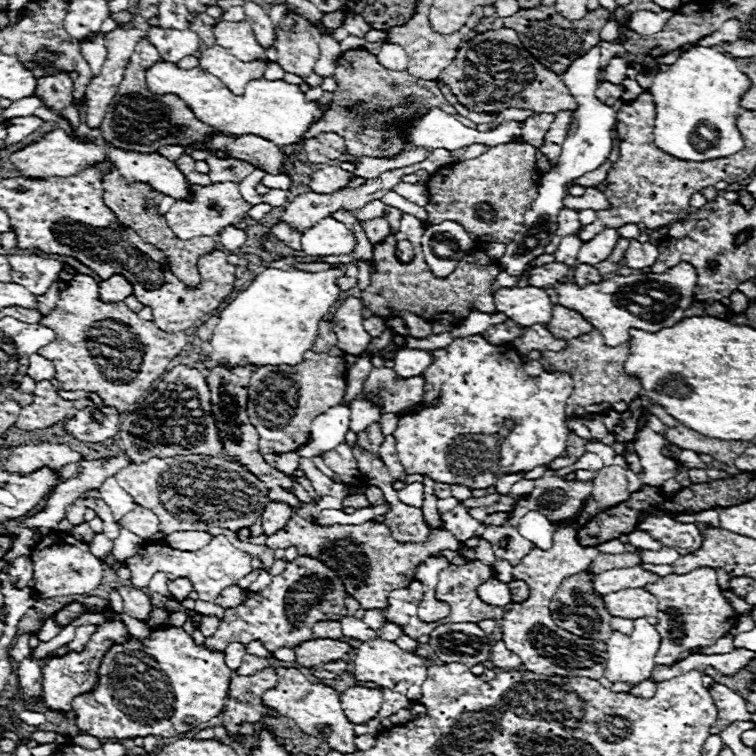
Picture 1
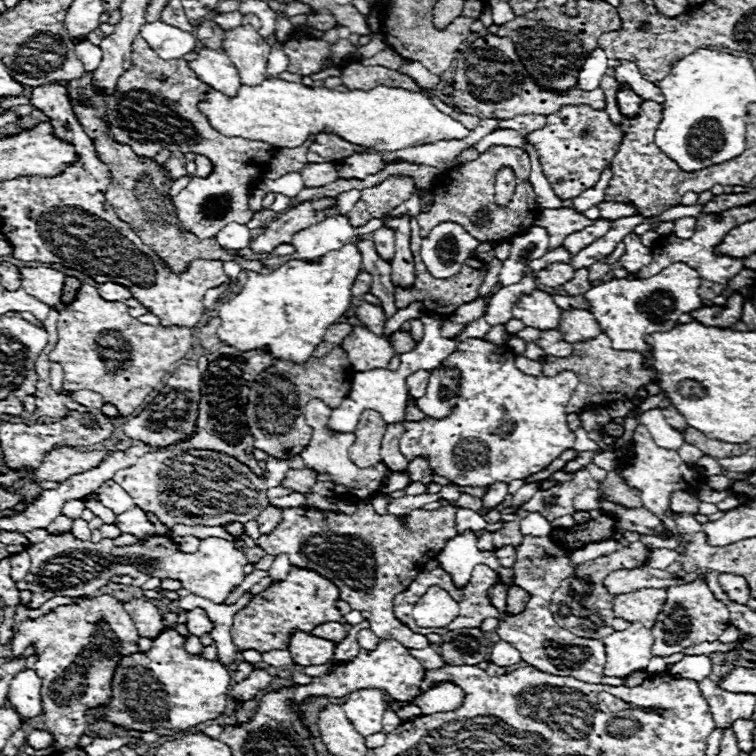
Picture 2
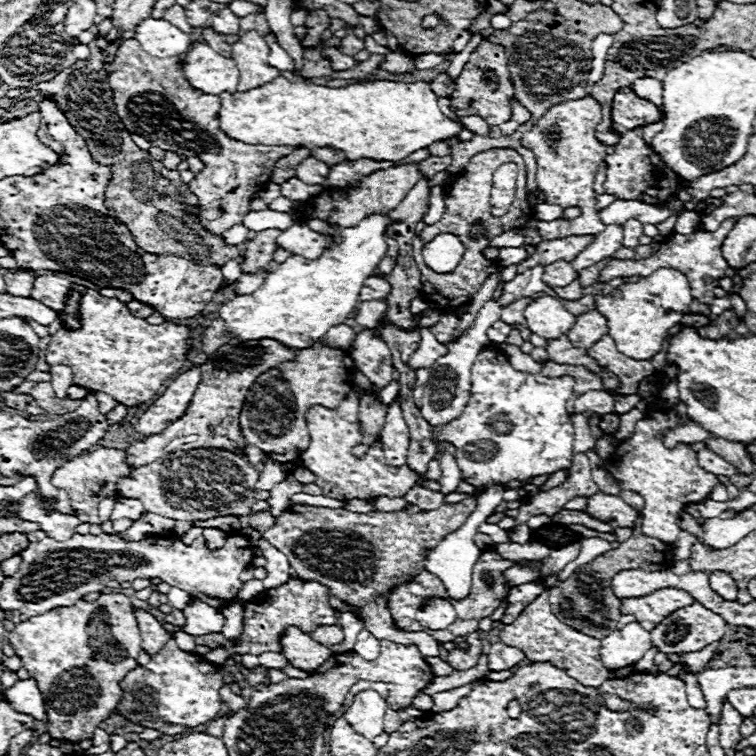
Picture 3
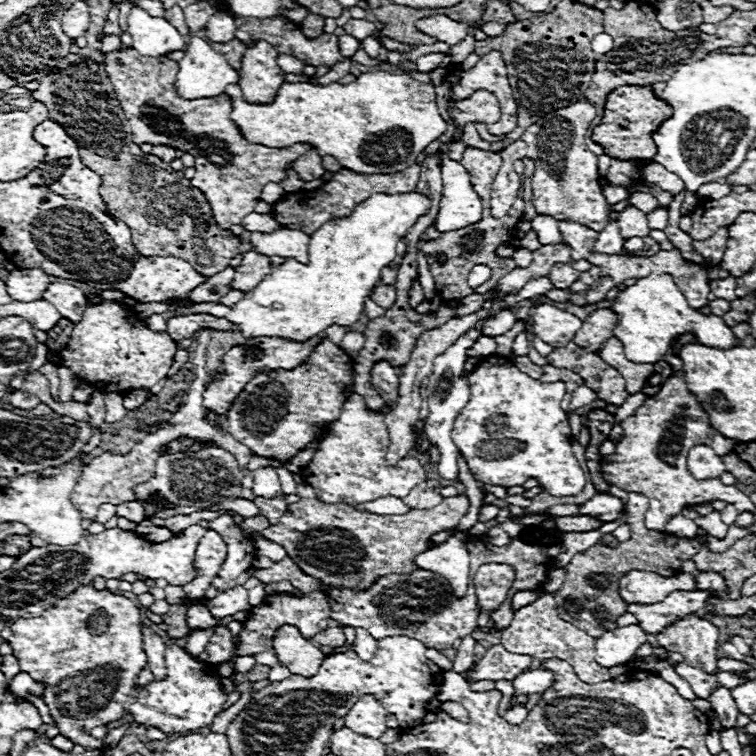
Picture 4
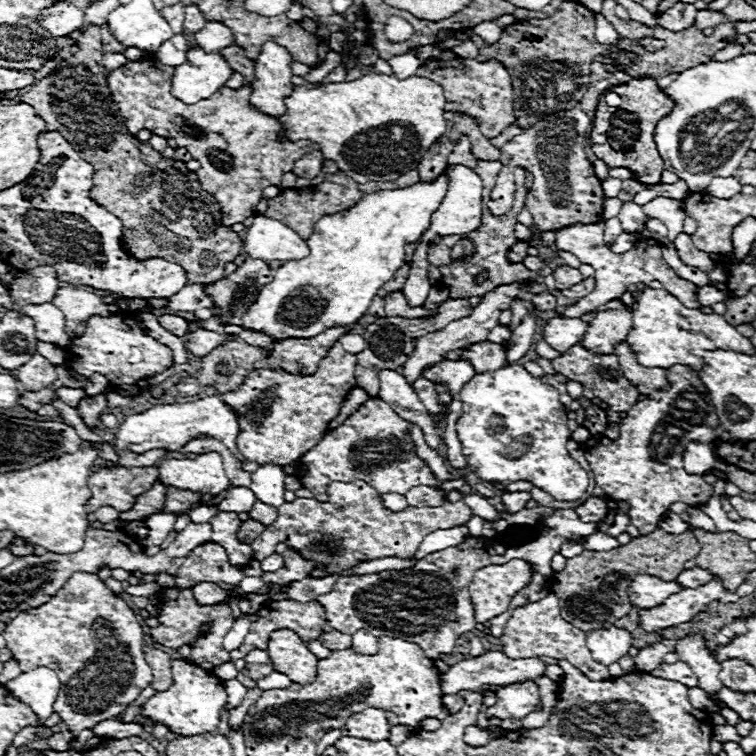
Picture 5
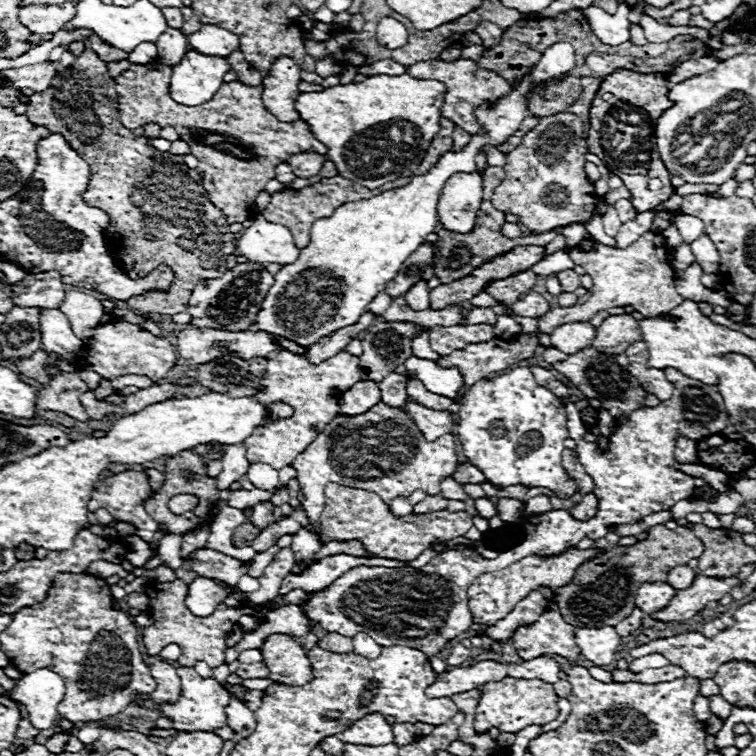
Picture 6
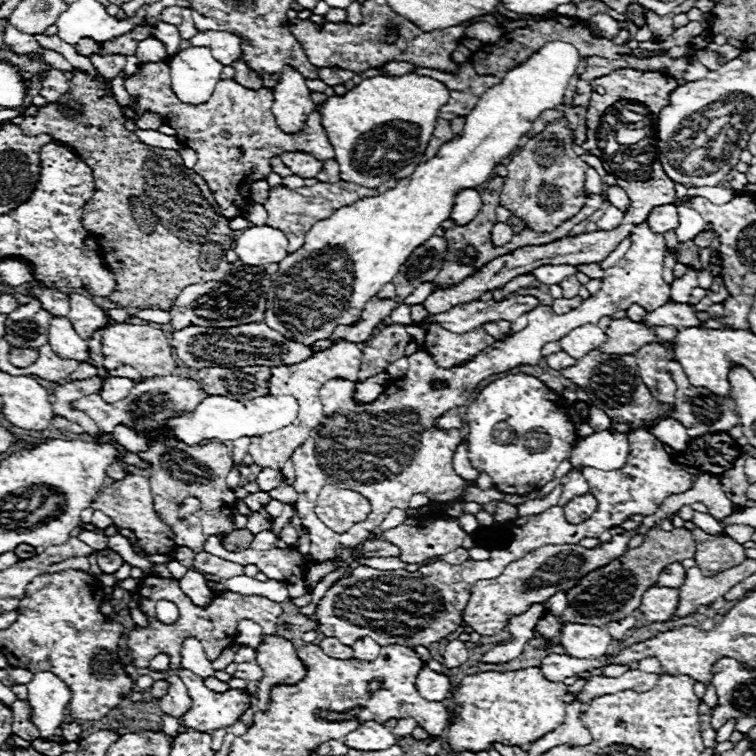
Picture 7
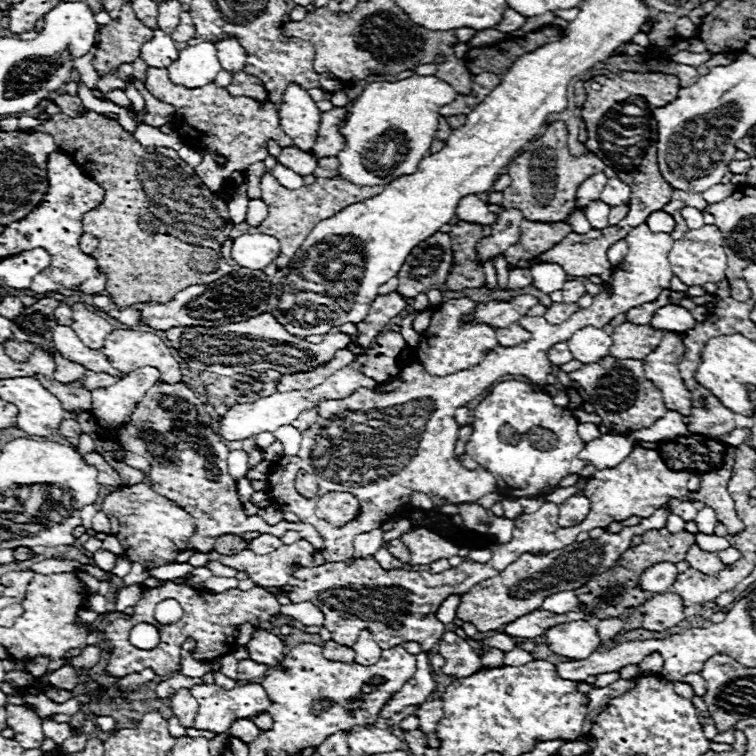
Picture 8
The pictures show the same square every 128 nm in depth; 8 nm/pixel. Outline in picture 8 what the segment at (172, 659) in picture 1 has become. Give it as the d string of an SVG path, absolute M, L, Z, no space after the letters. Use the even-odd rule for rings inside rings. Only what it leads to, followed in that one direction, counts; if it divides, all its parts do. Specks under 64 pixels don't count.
M196 684L190 688L190 694L198 702L198 716L196 716L194 728L210 730L214 734L226 732L232 726L232 722L236 722L240 718L254 720L258 714L266 712L272 704L266 690L262 688L262 684L244 684L244 686L236 686L232 690L224 690L216 684Z

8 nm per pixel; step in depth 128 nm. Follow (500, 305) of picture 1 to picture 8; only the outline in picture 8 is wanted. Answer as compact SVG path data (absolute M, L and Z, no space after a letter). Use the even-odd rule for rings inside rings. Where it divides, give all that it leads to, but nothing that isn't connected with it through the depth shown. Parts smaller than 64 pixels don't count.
M586 326L568 340L568 348L574 356L574 360L580 360L582 364L594 364L600 362L610 352L612 338L594 326Z

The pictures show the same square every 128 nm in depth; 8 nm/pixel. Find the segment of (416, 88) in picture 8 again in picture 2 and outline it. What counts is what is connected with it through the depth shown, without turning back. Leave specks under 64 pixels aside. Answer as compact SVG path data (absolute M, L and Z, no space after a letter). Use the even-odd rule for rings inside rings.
M268 78L258 86L240 86L238 98L230 98L218 90L210 90L204 94L206 100L200 102L200 112L210 118L210 126L222 132L224 136L240 136L246 140L258 140L272 144L276 148L296 148L308 140L310 134L338 134L346 138L346 142L362 148L372 148L376 152L396 152L412 146L432 144L438 140L462 140L470 134L460 122L452 116L440 112L426 94L410 92L404 88L388 88L376 86L372 90L328 90L328 88L310 88L296 82L286 82L280 78Z

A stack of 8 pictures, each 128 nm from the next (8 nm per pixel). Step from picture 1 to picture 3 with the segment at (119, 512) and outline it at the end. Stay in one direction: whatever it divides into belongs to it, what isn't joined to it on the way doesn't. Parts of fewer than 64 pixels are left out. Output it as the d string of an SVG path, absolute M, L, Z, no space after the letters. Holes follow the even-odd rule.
M104 498L104 500L98 504L98 516L100 516L102 522L106 522L106 520L110 518L114 506L116 506L116 500L114 500L114 498Z

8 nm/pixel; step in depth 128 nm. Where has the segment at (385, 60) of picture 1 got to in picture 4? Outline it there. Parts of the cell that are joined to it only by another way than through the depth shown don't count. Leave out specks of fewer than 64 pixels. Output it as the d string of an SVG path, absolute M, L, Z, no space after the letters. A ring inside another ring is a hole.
M230 12L234 16L234 24L236 24L236 38L246 44L246 46L254 46L254 42L260 40L268 40L272 46L276 46L276 50L280 50L280 54L288 54L294 56L298 60L302 60L304 64L312 64L312 66L334 66L336 62L342 62L344 56L338 50L338 38L334 34L322 34L318 38L306 38L300 30L298 24L290 22L288 18L242 18L234 12Z

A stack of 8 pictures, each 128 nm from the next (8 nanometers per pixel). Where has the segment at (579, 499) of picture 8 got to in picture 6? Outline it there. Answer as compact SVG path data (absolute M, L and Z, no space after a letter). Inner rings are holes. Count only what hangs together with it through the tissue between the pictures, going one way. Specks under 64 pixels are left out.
M586 494L582 498L582 502L572 506L568 512L578 520L586 520L586 518L594 518L596 510L598 510L598 498L594 494Z

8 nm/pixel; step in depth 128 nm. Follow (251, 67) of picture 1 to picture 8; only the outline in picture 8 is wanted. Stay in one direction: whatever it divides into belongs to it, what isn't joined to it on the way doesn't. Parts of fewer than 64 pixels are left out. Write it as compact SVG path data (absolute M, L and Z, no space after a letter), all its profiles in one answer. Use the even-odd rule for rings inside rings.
M200 42L180 50L178 60L168 66L168 76L174 84L182 84L186 88L202 88L212 84L220 70L222 66L216 58L214 42Z

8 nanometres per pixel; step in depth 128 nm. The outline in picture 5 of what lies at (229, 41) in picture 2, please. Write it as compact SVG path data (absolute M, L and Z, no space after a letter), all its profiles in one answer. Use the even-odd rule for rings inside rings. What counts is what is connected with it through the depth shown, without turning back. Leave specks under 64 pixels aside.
M266 42L262 48L262 54L254 60L256 68L256 80L252 86L250 102L270 114L270 116L282 116L286 114L284 100L292 94L292 56L286 48L276 46L274 42Z

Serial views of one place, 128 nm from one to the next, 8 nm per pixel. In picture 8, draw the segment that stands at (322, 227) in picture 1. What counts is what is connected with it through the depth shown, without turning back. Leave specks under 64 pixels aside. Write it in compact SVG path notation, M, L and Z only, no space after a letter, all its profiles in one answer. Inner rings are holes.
M242 234L234 238L230 258L250 270L262 270L280 254L280 242L266 234Z

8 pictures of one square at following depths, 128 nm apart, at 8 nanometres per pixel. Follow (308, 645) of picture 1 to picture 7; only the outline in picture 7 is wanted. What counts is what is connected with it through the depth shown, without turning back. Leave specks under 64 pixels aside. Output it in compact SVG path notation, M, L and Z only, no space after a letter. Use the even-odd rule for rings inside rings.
M264 636L264 640L256 646L256 662L258 662L258 666L262 666L264 676L258 682L258 690L256 690L258 702L254 704L254 710L268 710L268 694L270 694L272 686L276 686L278 682L298 682L306 674L302 660L296 656L294 644L282 636Z

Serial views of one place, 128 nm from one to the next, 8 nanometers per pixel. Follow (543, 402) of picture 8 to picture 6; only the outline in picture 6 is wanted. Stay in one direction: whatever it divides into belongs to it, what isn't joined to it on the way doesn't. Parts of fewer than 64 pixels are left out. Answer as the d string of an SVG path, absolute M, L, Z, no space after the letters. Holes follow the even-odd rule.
M520 366L492 380L480 380L460 402L456 434L464 456L482 470L498 488L522 484L526 488L550 488L570 496L574 484L562 468L564 440L568 438L562 398L536 384L530 368Z

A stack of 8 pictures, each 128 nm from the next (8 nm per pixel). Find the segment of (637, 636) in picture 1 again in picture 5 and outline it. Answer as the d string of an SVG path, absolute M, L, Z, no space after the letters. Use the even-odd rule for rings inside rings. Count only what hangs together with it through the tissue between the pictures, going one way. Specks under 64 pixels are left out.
M616 626L586 632L586 646L592 658L604 666L618 662L632 646L632 634Z

